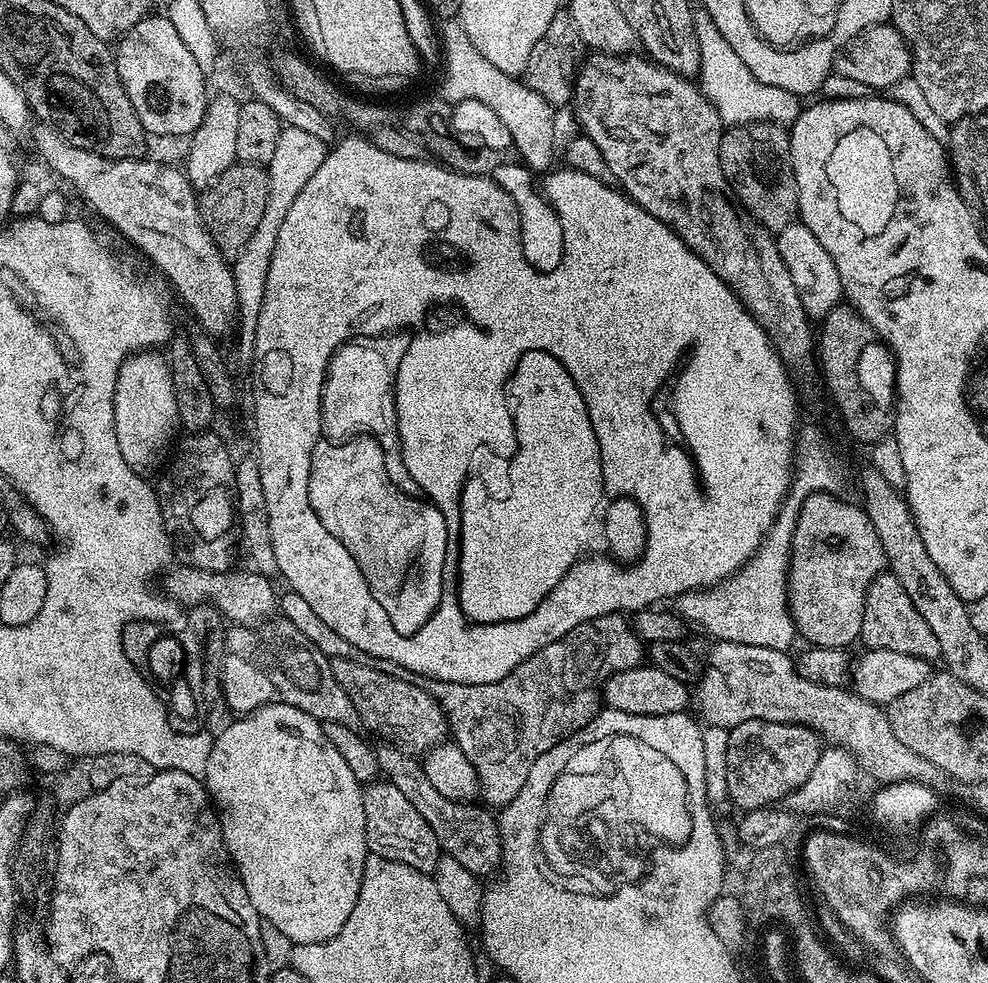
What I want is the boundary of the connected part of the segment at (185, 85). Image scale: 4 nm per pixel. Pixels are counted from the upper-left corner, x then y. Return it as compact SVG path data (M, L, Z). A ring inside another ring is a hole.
M156 15L140 20L120 37L120 49L114 52L118 74L145 133L188 138L198 130L210 101L210 91L204 85L206 72L194 62L194 54L186 50L186 42L178 38L167 15Z

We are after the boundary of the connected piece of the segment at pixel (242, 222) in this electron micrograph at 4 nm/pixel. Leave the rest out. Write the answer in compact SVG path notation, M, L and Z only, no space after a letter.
M235 162L199 193L200 213L204 225L212 231L214 242L225 260L232 262L240 255L242 248L257 229L258 222L265 213L267 186L267 167Z

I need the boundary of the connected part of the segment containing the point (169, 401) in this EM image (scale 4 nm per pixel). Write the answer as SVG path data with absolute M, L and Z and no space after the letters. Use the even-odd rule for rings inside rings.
M147 350L127 356L118 370L118 382L114 386L114 434L118 438L118 450L122 450L126 466L145 478L152 478L159 468L165 467L177 439L176 428L181 427L168 361L158 353Z

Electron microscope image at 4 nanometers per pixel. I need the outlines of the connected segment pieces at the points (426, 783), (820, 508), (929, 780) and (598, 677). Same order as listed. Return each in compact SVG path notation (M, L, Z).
M381 743L376 748L376 757L383 779L389 784L398 786L398 790L402 790L406 798L410 798L414 810L418 810L418 814L426 818L430 830L434 830L434 838L438 838L443 855L454 858L454 862L466 866L470 874L481 878L492 876L495 872L497 875L501 871L500 826L497 817L491 816L488 813L491 811L487 807L476 802L445 798L430 782L430 778L426 778L423 763L415 755L409 754L405 749L398 748L394 744Z
M831 491L815 492L802 502L802 510L794 526L792 539L792 563L788 566L788 606L792 610L792 621L801 637L808 638L812 646L847 649L860 638L862 610L868 587L872 579L885 571L886 563L879 536L859 503L847 504L832 496Z
M764 648L758 652L760 662L766 664L766 686L768 686L768 692L762 692L762 720L779 724L801 724L807 728L813 728L829 745L839 746L851 752L863 771L865 768L866 771L872 772L873 778L878 780L876 782L881 785L898 783L900 780L916 780L918 783L931 786L938 785L939 780L942 780L940 769L935 768L926 758L914 754L914 750L902 746L902 742L898 742L898 738L894 738L888 725L885 709L881 705L862 699L856 695L855 691L849 690L847 687L831 688L810 682L805 676L801 676L799 671L794 670L793 657L791 660L788 656L790 655L787 651L778 649Z
M598 617L588 621L586 624L580 624L574 630L570 630L561 640L550 642L542 650L538 650L529 660L523 660L518 667L510 674L506 674L506 678L502 678L498 682L490 682L489 684L459 684L458 682L442 682L441 680L433 680L427 685L428 693L436 699L444 717L448 720L451 739L460 747L462 754L466 754L466 758L470 758L470 766L474 766L476 777L480 779L479 795L484 796L483 803L488 806L497 804L503 806L514 802L514 797L518 794L518 790L522 790L522 785L526 782L526 774L530 774L530 766L534 766L534 762L542 754L546 754L546 750L553 748L558 741L571 738L575 732L581 732L586 725L592 721L593 716L598 711L598 705L601 703L601 689L608 679L614 674L618 674L622 670L630 670L631 668L641 667L644 656L645 645L635 635L632 625L629 621L622 617Z

